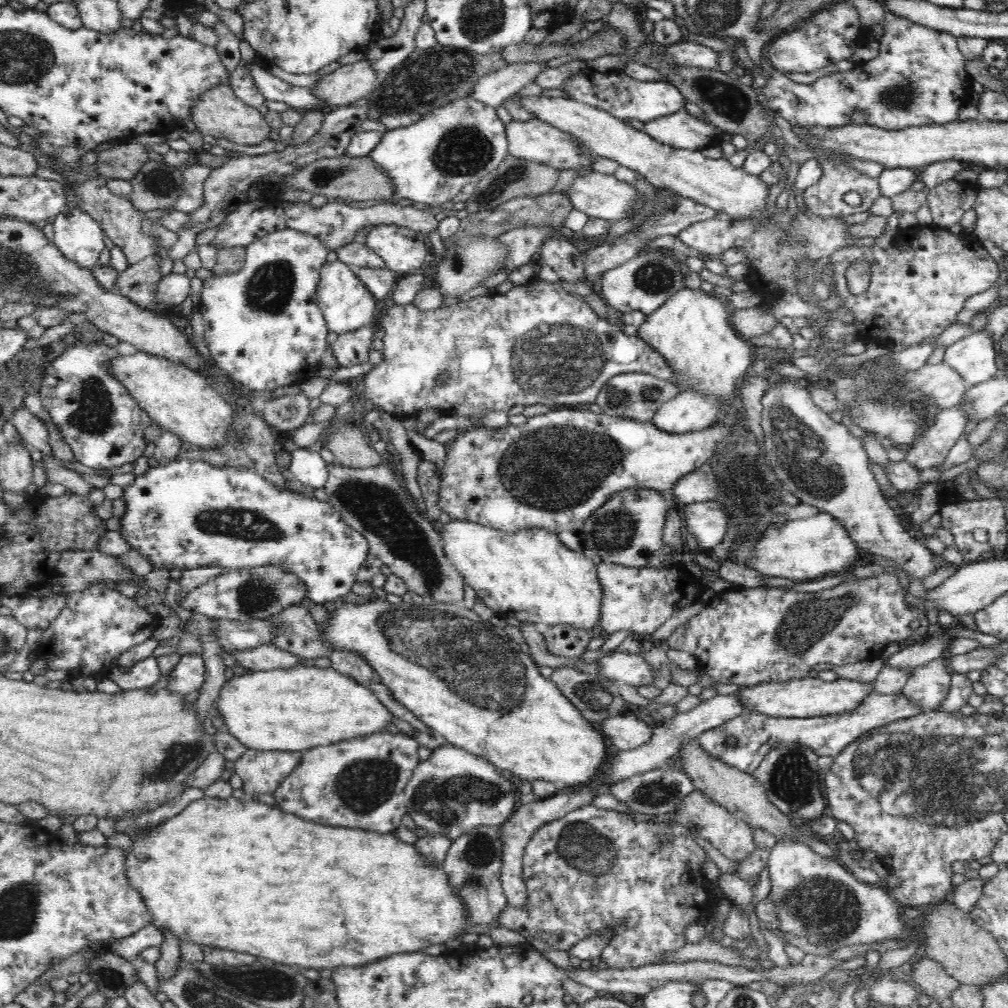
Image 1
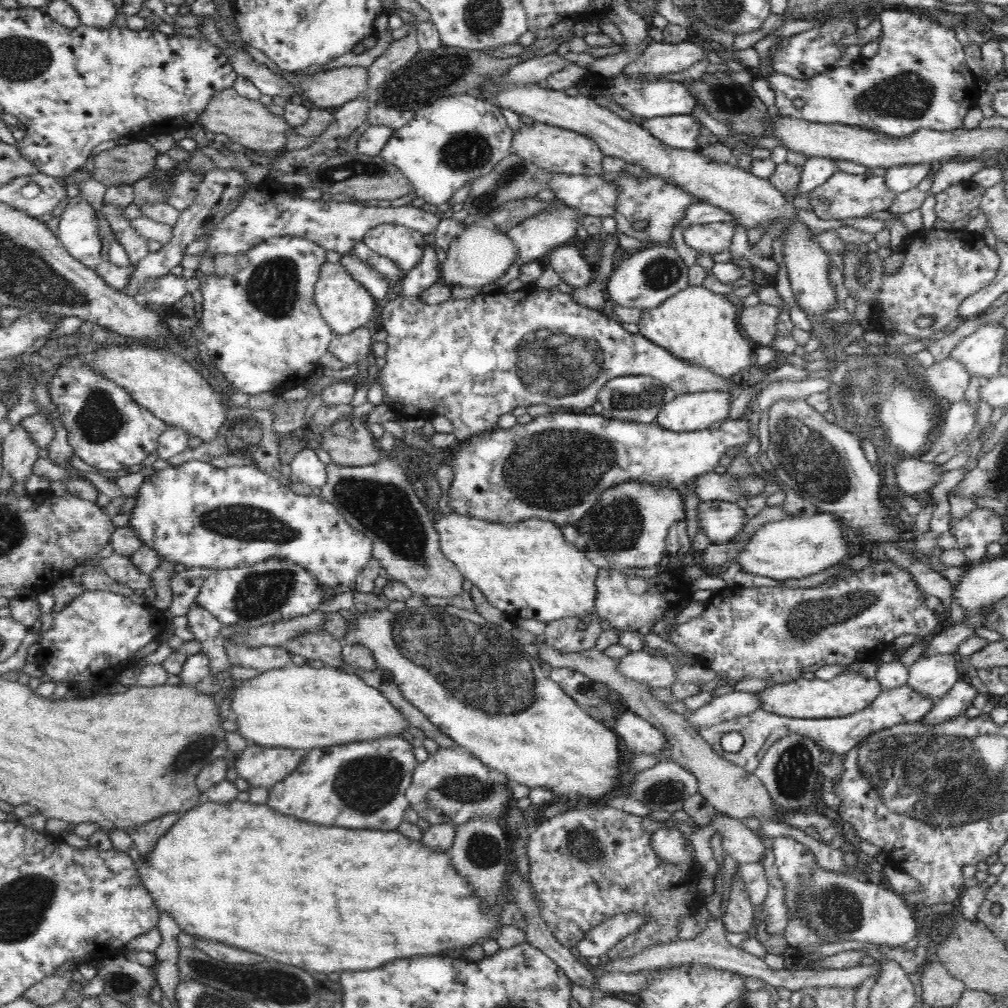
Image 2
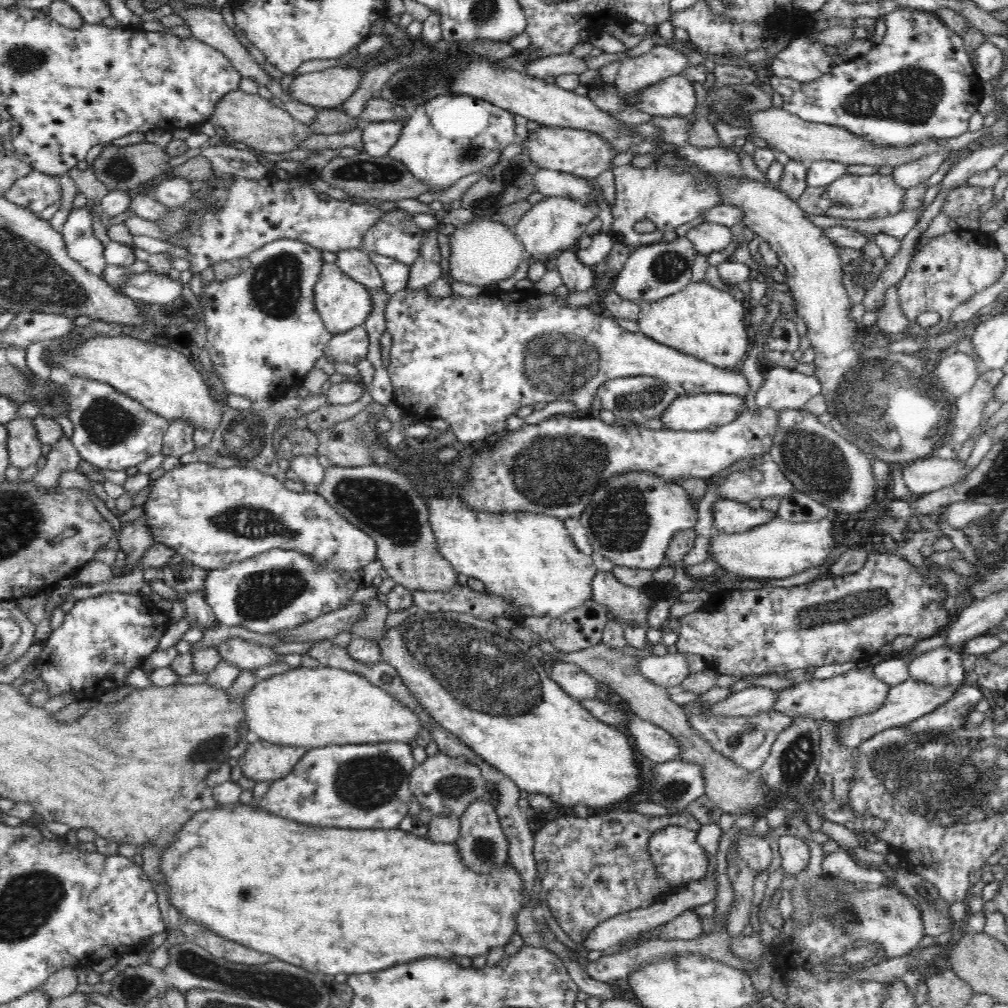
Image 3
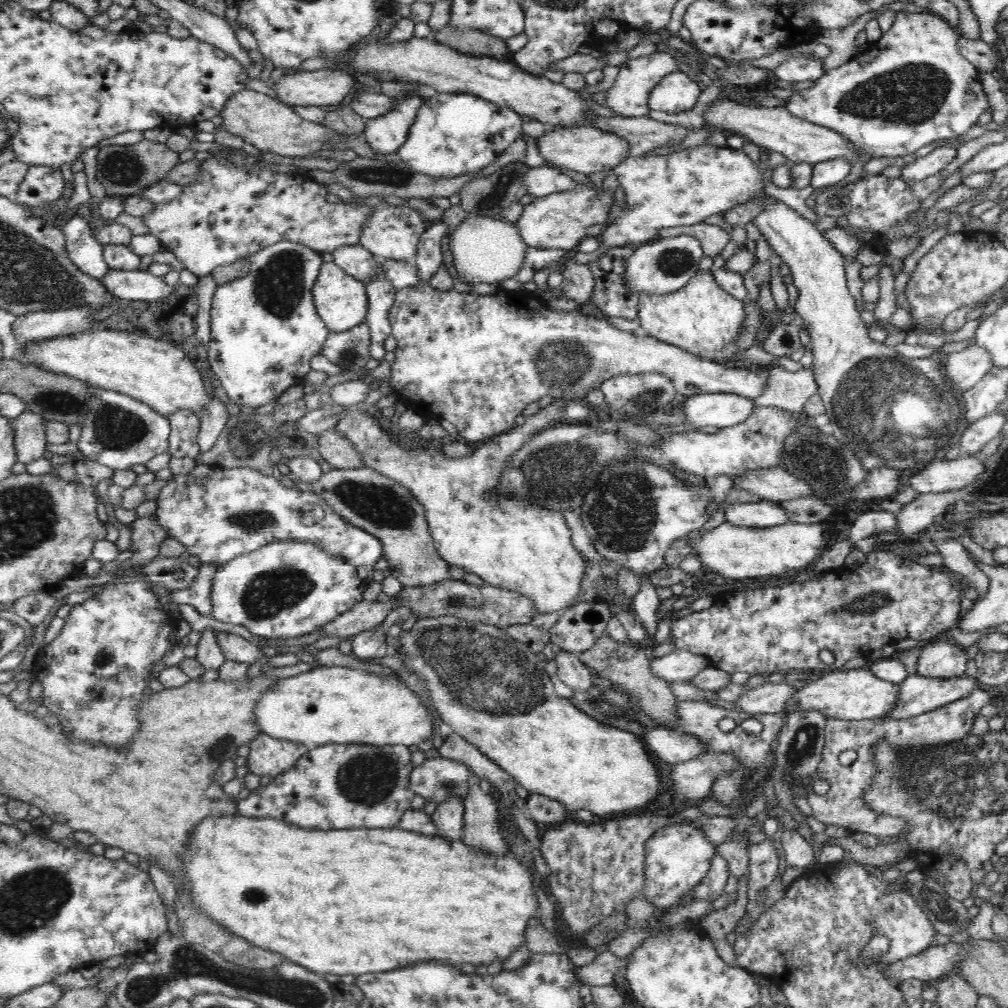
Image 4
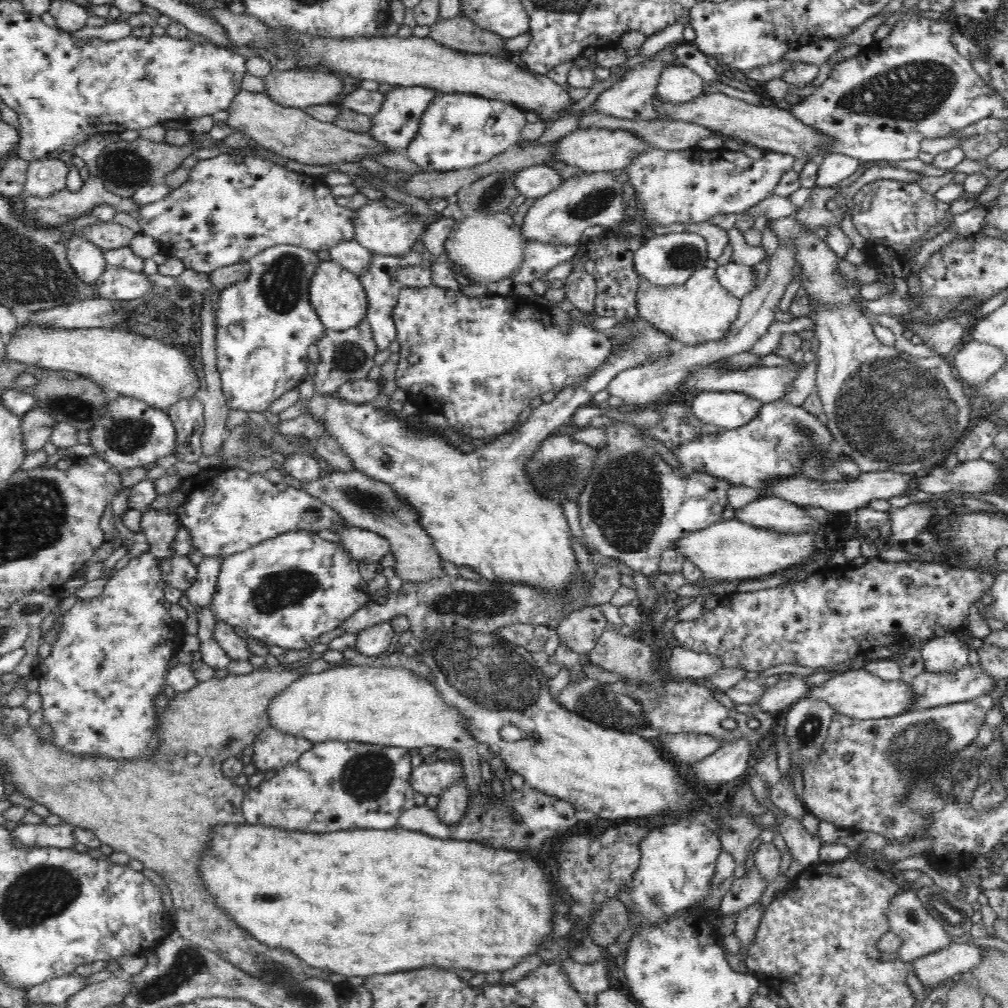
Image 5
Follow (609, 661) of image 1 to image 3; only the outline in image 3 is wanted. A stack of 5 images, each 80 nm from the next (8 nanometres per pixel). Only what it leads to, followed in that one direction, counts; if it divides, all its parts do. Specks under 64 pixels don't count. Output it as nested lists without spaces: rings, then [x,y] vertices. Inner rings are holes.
[[[679,651],[663,656],[651,655],[639,658],[637,660],[637,670],[654,684],[664,688],[678,686],[691,674],[688,669],[688,661],[684,659],[684,653]]]

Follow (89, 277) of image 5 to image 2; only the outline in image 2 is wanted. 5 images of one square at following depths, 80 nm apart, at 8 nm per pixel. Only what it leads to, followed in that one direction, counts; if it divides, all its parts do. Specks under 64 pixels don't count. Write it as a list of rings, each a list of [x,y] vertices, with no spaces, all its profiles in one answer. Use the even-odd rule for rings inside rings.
[[[81,194],[68,199],[65,210],[60,214],[56,235],[66,250],[84,266],[95,270],[95,266],[102,262],[102,240],[98,229],[98,217],[94,208]]]

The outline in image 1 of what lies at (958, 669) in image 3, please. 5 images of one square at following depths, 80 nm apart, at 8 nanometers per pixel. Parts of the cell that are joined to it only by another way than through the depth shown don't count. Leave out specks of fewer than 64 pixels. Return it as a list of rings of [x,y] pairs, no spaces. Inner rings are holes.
[[[947,657],[932,660],[926,666],[914,668],[901,693],[924,711],[938,711],[948,696],[951,674]]]

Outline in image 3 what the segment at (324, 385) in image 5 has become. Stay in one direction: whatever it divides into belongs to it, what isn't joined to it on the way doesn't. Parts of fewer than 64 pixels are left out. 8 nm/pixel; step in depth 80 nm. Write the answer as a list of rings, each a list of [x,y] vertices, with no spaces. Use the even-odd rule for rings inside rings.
[[[365,325],[355,326],[342,334],[333,334],[325,355],[334,361],[356,365],[369,354],[369,334]]]

